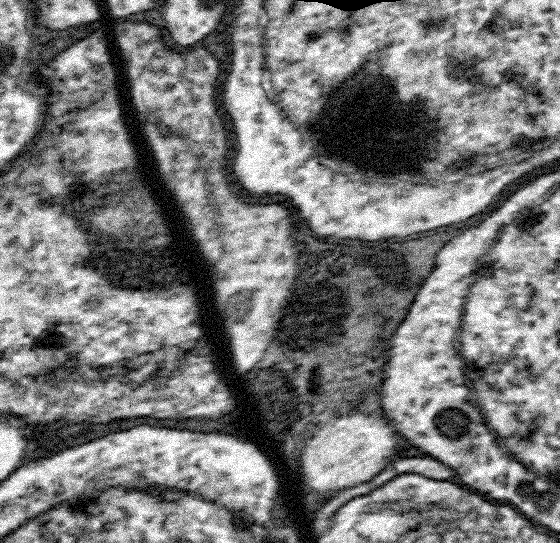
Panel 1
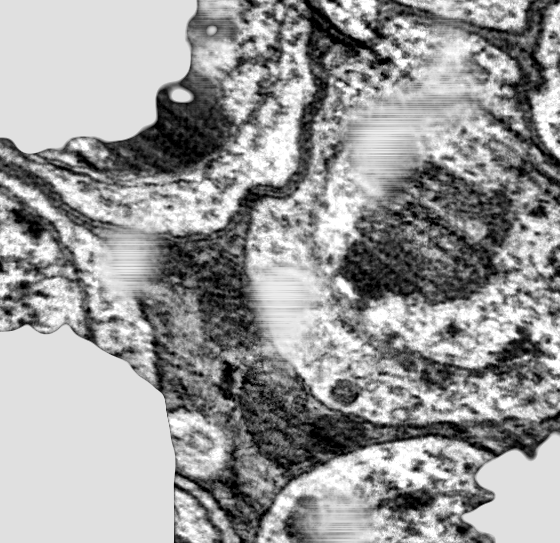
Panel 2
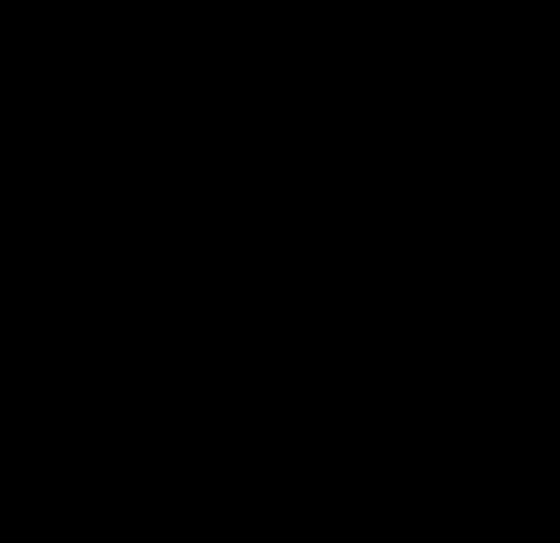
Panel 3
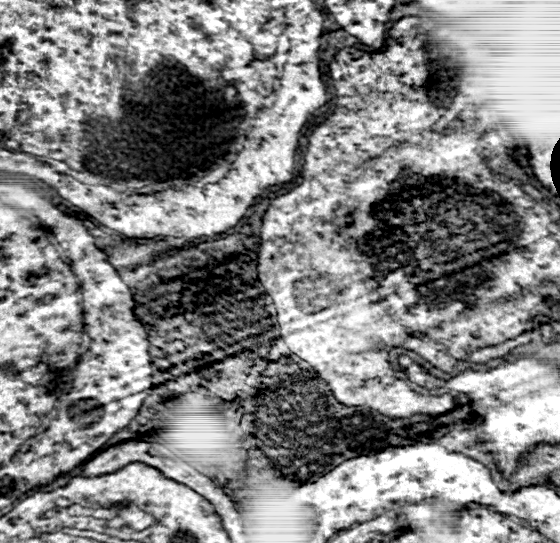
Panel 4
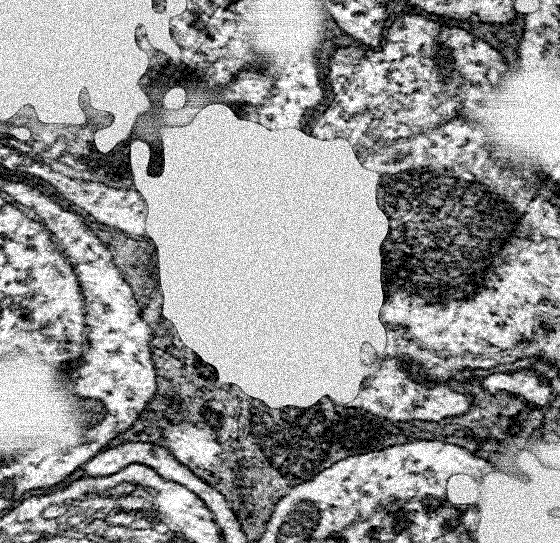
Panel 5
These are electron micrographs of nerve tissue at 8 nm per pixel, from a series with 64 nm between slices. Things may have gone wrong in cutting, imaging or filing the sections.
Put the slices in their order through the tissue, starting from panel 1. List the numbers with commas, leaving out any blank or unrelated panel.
1, 2, 5, 4

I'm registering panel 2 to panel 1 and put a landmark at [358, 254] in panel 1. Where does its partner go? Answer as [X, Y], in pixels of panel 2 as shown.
[188, 249]

